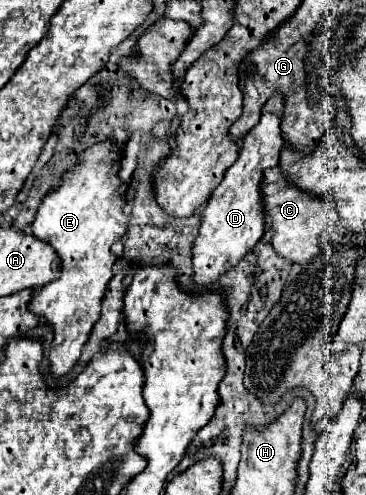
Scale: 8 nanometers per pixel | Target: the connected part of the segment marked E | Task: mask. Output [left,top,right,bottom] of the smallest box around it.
[31,139,127,377]

